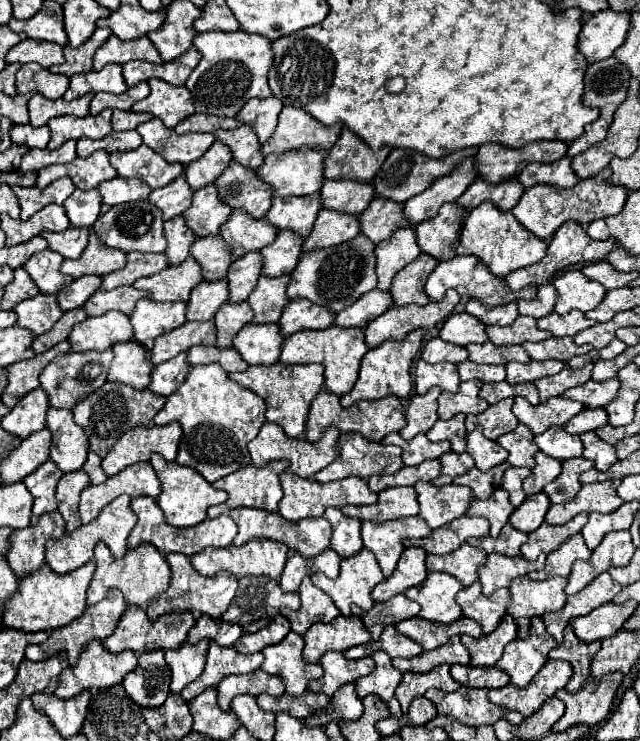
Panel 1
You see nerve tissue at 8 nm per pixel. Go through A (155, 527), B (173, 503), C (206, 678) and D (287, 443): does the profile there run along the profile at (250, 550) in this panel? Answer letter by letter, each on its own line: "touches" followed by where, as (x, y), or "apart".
A: touches (210, 546)
B: apart
C: apart
D: apart

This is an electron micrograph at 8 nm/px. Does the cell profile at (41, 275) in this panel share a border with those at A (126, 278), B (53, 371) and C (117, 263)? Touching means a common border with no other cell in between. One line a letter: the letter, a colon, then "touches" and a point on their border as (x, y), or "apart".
A: apart
B: apart
C: touches (65, 273)

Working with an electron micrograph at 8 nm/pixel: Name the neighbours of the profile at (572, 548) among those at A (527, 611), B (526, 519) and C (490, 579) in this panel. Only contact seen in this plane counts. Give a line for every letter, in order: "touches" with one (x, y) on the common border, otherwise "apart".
A: touches (545, 579)
B: apart
C: touches (539, 569)

